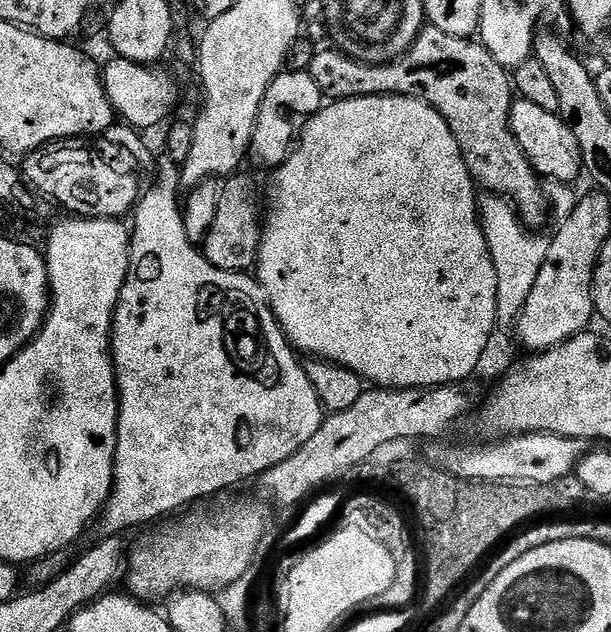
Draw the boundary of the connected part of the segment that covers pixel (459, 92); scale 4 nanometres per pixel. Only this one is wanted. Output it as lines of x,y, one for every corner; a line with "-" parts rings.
425,26
420,37
413,42
410,50
404,56
392,60
389,64
364,64
339,50
320,52
309,64
306,70
313,76
321,88
323,95
329,101
349,100
363,96
409,96
415,100
426,102
442,118
446,118
446,126
454,134
458,146
462,150
462,158
470,170
473,181
485,193
504,197
516,210
520,223
529,230
540,230
548,220
550,213
550,196
542,183
541,177
530,166
526,154
522,154
522,146
518,146
518,138
514,138
510,126
510,114
514,99
514,80
509,69
502,67
484,45
475,39
463,40
457,36
442,34
442,30

